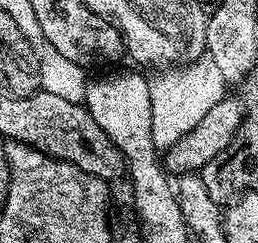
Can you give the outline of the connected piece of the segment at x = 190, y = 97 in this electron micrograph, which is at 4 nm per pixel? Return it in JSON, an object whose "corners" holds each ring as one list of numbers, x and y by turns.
{"corners":[[204,52,195,62,186,63,178,68,168,69,160,78,150,79,152,94,152,136,154,144,161,150,168,150,181,136,185,136,201,120,205,112,213,108,225,96,225,83,221,71,213,61,213,56]]}

